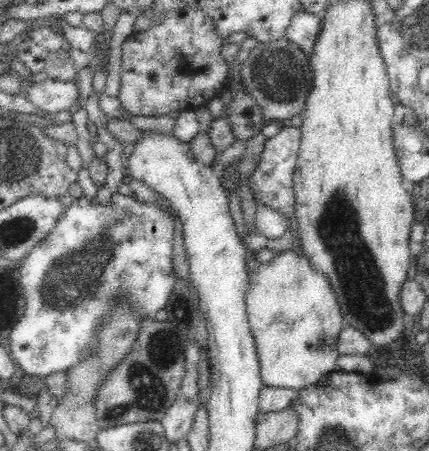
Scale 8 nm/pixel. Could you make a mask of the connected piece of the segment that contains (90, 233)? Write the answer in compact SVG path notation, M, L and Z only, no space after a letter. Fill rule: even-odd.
M114 193L105 205L90 202L84 196L75 198L46 238L29 250L19 267L19 283L26 306L22 309L20 321L10 330L8 346L20 373L45 377L66 372L76 362L84 360L90 354L94 326L112 310L118 296L125 296L133 302L133 310L142 316L153 316L164 309L177 278L173 270L174 228L176 221L168 209L160 209L156 203L139 201L134 196Z

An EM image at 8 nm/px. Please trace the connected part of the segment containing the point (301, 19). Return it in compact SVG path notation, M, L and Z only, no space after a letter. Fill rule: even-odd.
M301 10L292 16L285 38L300 47L308 57L314 54L314 42L322 30L322 17Z

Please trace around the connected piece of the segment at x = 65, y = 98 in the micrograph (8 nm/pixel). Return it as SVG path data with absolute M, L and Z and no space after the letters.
M46 79L37 83L25 84L23 93L30 102L42 110L55 113L67 110L79 96L76 80Z

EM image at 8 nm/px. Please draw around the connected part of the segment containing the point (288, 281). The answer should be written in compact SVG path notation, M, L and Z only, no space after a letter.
M290 248L274 254L270 261L260 263L249 278L245 303L264 385L299 390L306 385L313 385L319 378L334 371L339 358L336 346L343 329L342 311L328 278L312 267L308 257L299 256Z

